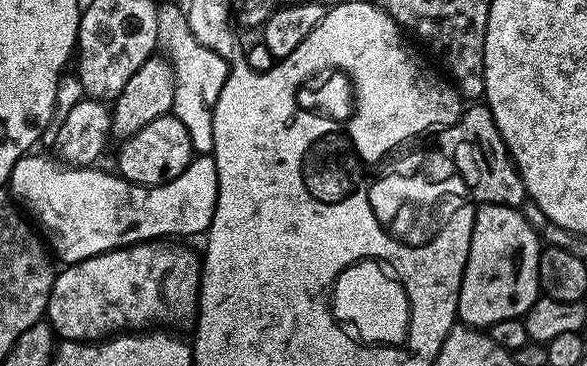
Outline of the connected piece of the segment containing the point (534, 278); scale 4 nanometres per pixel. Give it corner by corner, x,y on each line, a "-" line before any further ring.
481,205
474,213
472,242
458,295
457,319
465,327
487,330
505,319
525,317
540,295
539,251
539,233
524,220
519,209

